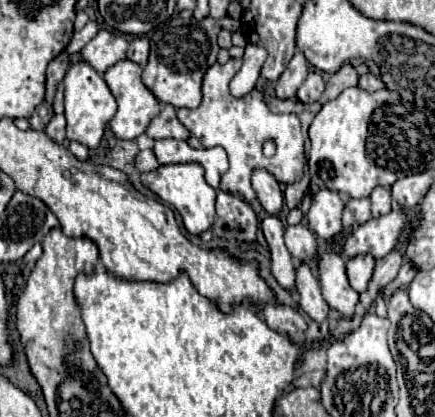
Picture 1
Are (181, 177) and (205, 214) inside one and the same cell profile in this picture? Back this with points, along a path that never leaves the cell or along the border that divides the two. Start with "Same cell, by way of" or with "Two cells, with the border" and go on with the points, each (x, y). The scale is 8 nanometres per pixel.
Same cell, by way of (201, 214)

